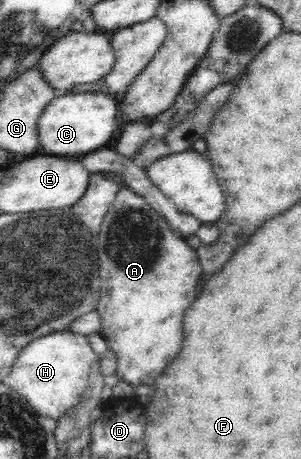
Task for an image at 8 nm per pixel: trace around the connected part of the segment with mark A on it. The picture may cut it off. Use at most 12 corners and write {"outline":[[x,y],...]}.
{"outline":[[122,187],[97,243],[99,333],[153,387],[181,351],[198,252]]}

